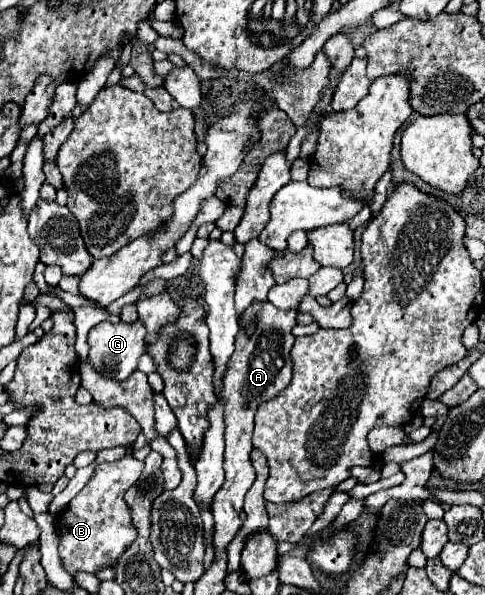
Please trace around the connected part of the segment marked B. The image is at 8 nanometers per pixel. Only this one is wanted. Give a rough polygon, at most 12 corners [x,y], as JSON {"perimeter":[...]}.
{"perimeter":[[99,463],[59,516],[65,569],[93,573],[135,541],[123,501],[143,469]]}

